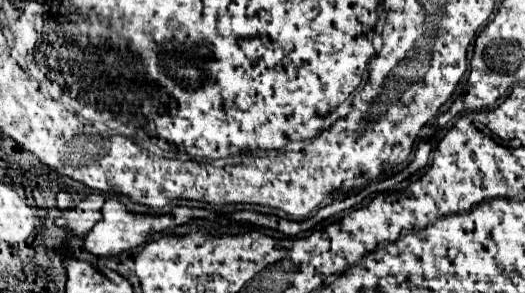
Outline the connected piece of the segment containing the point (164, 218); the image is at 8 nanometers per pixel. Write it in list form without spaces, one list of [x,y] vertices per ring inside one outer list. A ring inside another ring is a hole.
[[[106,197],[106,203],[102,207],[102,221],[98,221],[92,231],[86,235],[84,239],[84,247],[88,249],[88,253],[92,255],[100,255],[100,257],[112,257],[118,255],[122,251],[134,249],[142,243],[146,243],[148,237],[156,235],[156,233],[164,233],[168,229],[174,229],[178,225],[186,225],[192,219],[202,219],[206,217],[204,209],[190,209],[190,207],[174,207],[174,211],[170,215],[134,215],[128,213],[126,207],[116,199],[116,197]]]

